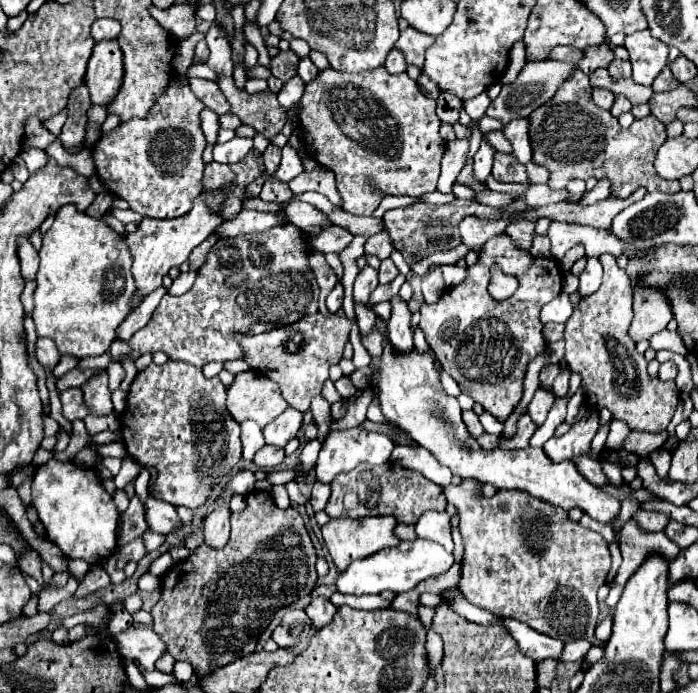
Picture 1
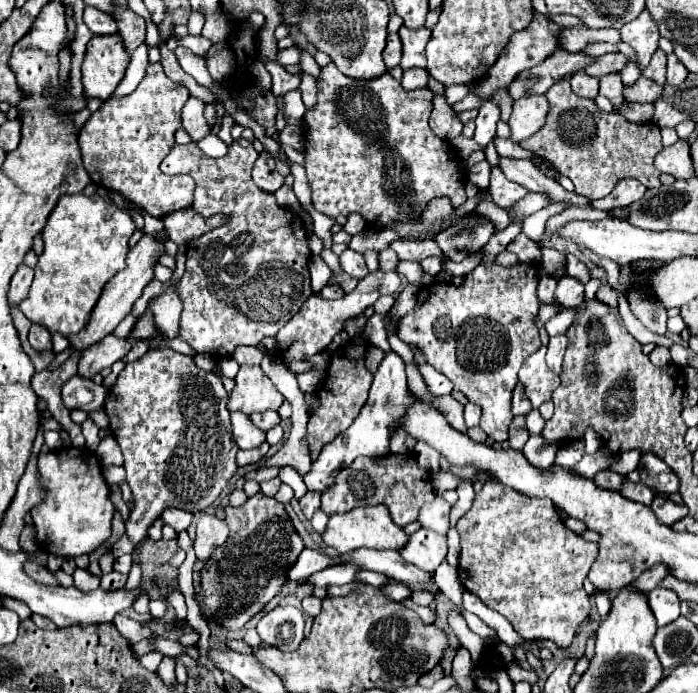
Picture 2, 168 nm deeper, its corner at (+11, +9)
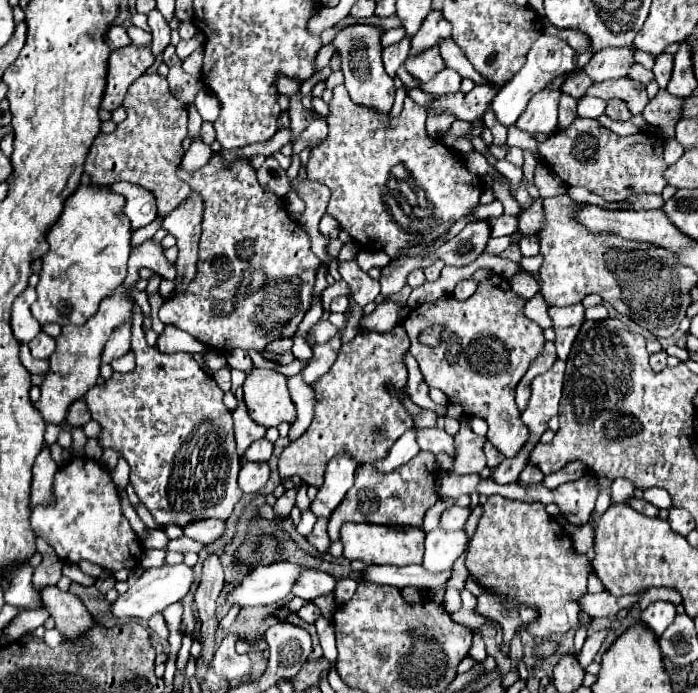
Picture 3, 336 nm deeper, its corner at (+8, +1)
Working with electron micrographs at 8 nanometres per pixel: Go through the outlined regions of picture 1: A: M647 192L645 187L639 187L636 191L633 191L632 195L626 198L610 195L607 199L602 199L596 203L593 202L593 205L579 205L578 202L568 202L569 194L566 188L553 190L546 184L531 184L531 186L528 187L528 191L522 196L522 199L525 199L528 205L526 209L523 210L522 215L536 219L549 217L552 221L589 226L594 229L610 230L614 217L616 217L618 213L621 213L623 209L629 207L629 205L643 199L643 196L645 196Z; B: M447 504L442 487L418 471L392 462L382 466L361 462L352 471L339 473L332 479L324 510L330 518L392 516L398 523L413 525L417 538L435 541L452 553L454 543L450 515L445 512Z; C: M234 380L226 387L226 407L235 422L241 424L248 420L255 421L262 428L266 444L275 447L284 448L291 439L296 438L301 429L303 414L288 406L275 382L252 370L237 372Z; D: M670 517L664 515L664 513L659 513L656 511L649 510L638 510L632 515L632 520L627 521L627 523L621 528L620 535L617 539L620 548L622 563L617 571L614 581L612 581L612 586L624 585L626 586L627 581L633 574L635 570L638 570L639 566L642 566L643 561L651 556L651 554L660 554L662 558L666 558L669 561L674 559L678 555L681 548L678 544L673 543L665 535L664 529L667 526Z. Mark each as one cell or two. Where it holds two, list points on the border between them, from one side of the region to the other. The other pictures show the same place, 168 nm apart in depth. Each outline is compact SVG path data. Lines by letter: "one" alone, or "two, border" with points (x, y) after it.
A: two, border (567, 202), (560, 201), (534, 207), (528, 206)
B: two, border (444, 511), (429, 509), (414, 525)
C: two, border (287, 405), (269, 424), (262, 428)
D: two, border (632, 520), (643, 531), (663, 532)

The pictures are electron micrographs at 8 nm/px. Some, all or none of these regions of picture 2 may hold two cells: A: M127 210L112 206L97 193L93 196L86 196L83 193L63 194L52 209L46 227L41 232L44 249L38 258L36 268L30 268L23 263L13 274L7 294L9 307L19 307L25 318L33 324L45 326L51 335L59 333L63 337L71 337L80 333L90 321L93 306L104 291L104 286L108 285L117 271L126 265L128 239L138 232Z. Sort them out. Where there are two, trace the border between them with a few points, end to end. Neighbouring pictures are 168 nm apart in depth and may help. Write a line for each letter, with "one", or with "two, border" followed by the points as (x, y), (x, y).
A: two, border (33, 268), (28, 295), (19, 304), (19, 307)

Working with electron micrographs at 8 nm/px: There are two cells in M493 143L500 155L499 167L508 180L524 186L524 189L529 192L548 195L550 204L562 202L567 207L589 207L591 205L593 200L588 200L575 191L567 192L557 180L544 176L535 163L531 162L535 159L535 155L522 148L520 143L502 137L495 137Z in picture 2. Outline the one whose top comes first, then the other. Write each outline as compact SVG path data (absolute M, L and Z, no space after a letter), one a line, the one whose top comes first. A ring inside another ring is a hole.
M495 137L493 143L495 144L498 155L500 155L501 158L523 159L530 161L535 159L535 155L533 153L522 148L520 143L515 143L512 139Z
M500 157L499 167L508 180L524 186L524 189L529 192L548 195L550 204L562 202L567 207L589 207L593 201L575 191L567 192L557 180L544 176L535 163L530 160Z

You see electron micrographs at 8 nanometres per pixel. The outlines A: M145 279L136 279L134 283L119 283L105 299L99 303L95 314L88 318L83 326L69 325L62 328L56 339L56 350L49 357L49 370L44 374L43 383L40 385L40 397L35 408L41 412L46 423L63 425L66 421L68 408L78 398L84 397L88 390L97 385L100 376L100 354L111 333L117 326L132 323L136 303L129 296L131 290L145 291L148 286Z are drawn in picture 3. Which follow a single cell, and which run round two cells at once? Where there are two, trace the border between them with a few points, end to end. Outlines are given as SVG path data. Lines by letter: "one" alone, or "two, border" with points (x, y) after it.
A: one

